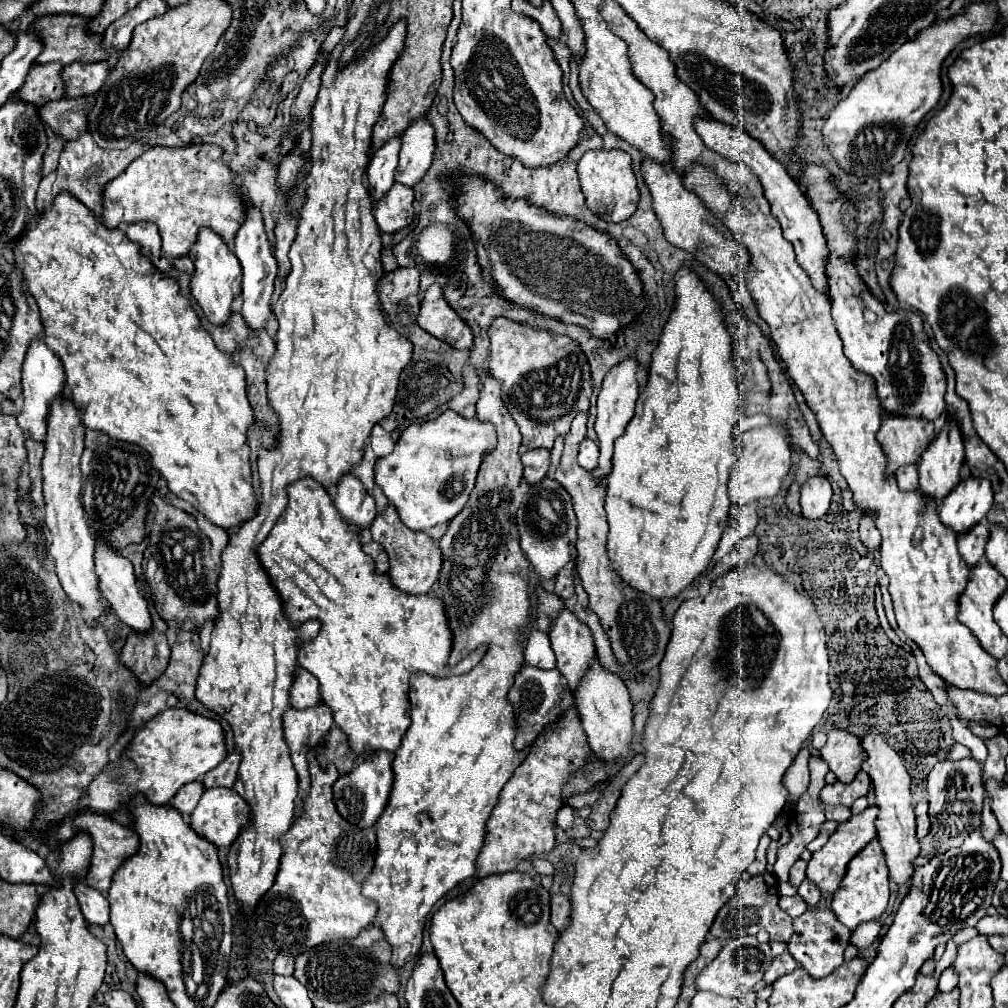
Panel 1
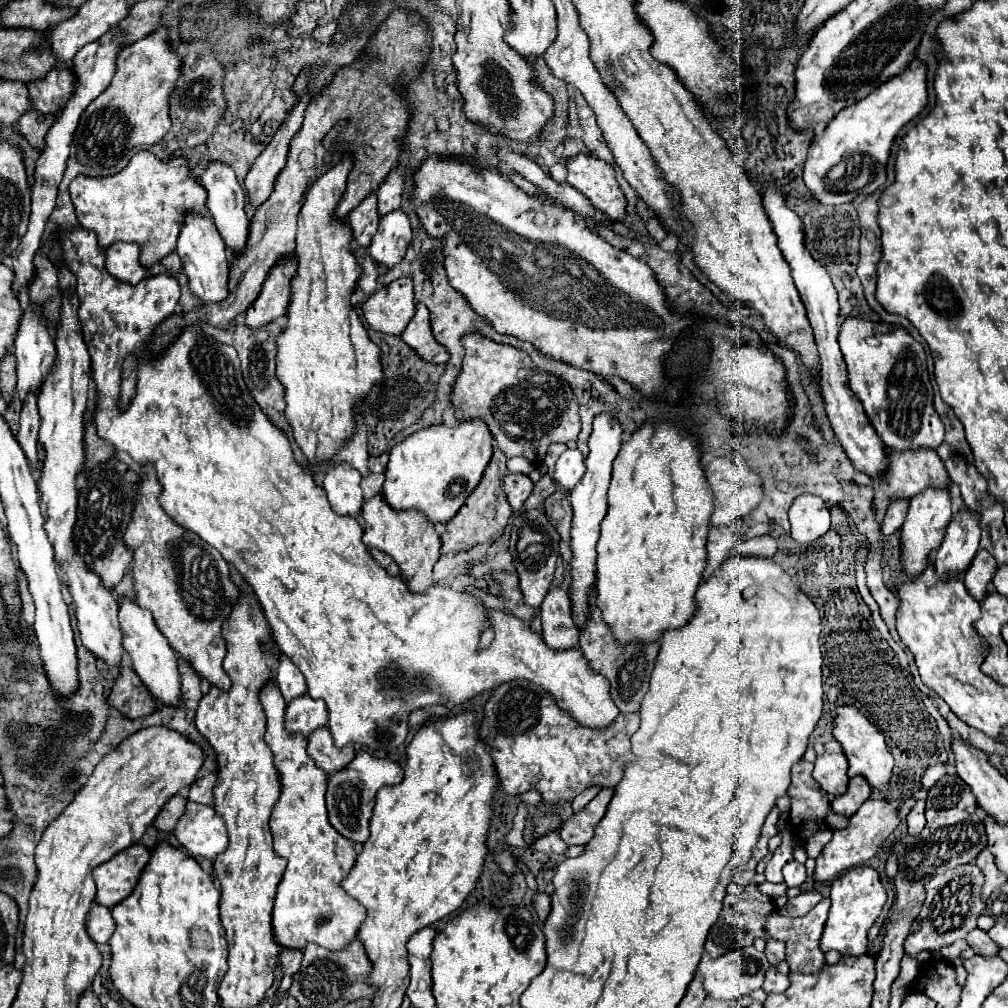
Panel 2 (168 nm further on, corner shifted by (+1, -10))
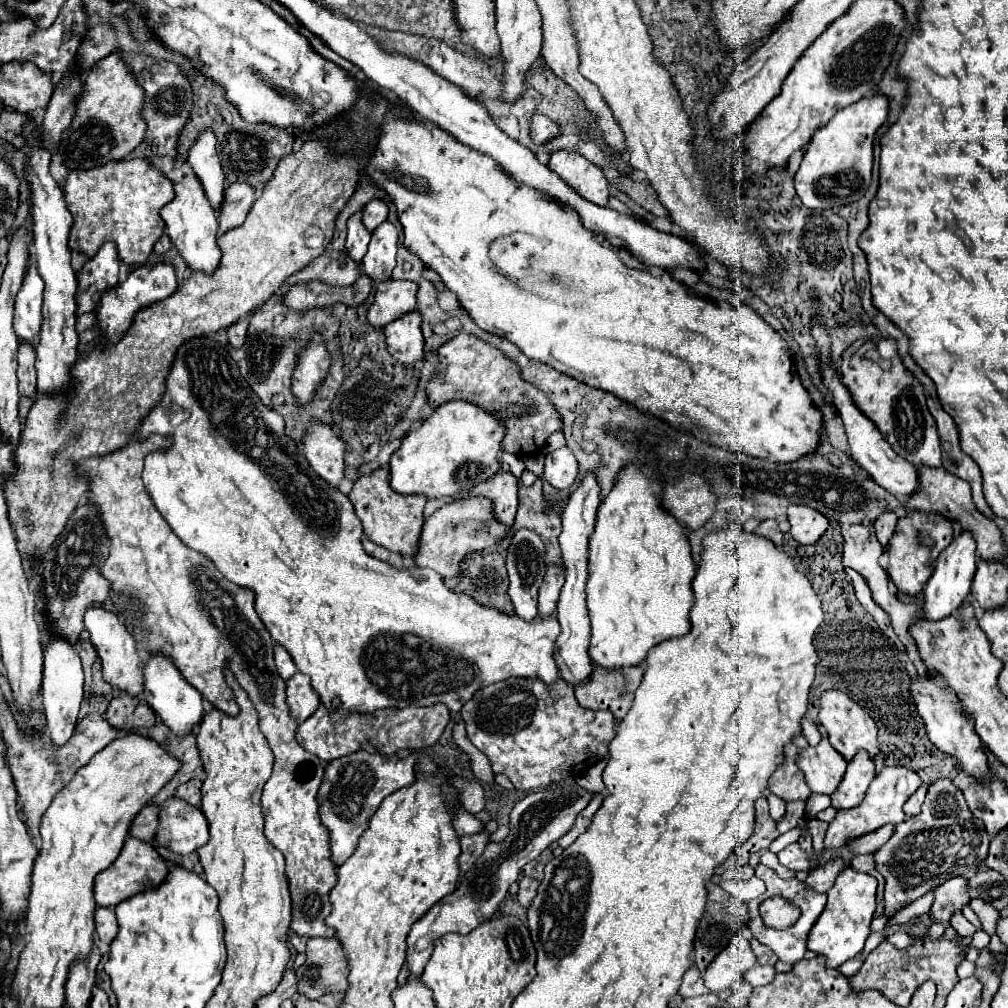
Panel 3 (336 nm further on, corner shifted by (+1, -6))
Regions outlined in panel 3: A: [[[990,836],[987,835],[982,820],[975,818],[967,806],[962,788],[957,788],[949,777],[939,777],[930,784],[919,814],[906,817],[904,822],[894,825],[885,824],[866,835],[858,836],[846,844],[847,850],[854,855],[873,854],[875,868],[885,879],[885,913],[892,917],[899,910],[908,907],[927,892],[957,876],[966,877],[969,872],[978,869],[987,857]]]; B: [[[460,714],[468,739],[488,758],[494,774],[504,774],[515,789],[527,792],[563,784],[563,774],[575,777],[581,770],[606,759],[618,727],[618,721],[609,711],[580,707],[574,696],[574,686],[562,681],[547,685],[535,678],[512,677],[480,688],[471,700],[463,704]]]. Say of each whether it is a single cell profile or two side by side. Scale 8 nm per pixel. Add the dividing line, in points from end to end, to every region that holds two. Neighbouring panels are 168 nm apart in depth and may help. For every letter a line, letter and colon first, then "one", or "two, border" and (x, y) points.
A: two, border (895, 825), (888, 840), (873, 854)
B: one

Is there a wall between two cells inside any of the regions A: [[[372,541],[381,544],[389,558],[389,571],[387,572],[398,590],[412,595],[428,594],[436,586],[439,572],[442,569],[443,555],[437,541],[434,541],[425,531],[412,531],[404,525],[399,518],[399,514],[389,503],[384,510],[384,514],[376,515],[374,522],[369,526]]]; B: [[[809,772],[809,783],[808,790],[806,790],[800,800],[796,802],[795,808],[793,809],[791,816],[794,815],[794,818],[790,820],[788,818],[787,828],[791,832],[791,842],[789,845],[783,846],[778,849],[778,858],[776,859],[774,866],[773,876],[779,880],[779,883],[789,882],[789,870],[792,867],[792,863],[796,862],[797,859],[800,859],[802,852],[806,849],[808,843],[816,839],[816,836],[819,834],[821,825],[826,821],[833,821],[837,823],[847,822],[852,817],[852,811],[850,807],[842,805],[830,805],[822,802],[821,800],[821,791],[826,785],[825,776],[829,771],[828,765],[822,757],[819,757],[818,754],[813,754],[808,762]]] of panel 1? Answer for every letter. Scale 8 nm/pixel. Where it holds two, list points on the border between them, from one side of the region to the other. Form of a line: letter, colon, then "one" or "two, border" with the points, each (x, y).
A: one
B: one

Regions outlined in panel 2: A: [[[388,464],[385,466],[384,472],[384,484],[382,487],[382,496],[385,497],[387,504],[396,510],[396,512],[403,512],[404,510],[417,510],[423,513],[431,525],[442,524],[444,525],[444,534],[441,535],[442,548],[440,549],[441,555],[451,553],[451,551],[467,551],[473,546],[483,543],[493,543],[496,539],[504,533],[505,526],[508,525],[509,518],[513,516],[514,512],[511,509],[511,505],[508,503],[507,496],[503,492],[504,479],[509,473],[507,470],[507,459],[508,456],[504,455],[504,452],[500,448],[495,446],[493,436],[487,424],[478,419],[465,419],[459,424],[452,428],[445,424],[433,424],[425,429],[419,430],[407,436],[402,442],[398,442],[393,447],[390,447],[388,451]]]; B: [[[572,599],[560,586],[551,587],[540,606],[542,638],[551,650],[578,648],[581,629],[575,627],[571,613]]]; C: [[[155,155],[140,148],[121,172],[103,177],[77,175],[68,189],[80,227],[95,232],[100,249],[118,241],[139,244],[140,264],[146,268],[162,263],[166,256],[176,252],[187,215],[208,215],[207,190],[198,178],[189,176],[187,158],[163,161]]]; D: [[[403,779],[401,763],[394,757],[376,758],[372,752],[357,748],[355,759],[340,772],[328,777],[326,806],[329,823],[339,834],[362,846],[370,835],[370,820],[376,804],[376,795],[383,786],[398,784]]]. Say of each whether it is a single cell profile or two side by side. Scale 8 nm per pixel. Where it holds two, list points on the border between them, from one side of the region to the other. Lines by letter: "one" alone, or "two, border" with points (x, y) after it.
A: two, border (495, 446), (492, 449), (490, 460), (482, 476), (446, 525)
B: one
C: one
D: one

